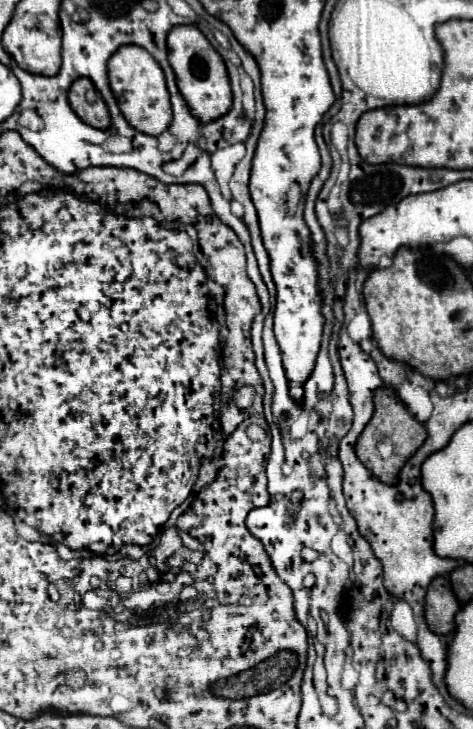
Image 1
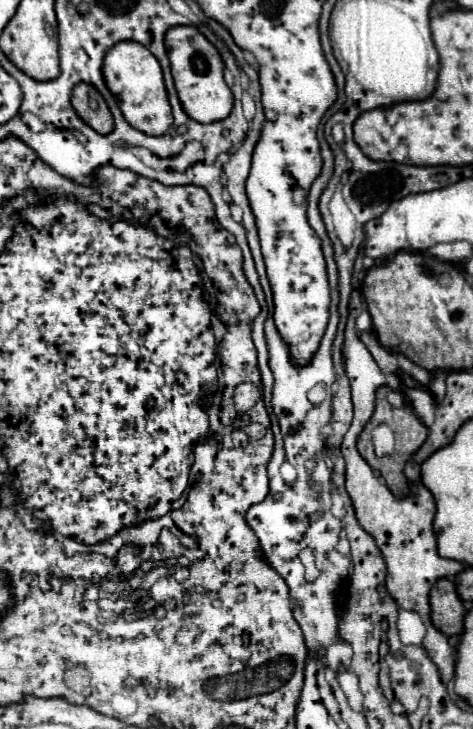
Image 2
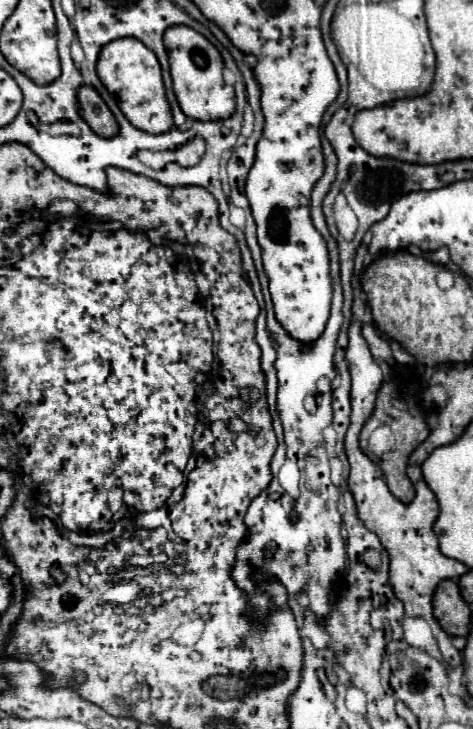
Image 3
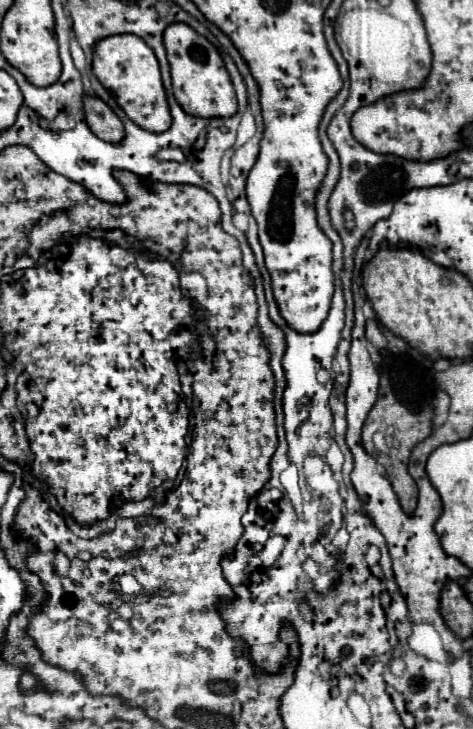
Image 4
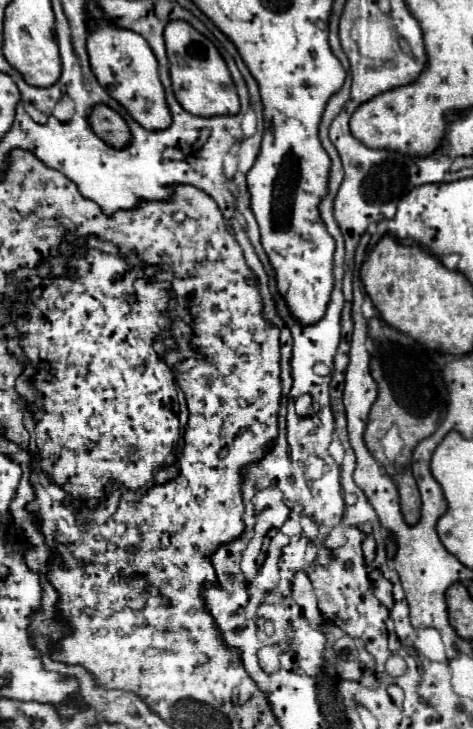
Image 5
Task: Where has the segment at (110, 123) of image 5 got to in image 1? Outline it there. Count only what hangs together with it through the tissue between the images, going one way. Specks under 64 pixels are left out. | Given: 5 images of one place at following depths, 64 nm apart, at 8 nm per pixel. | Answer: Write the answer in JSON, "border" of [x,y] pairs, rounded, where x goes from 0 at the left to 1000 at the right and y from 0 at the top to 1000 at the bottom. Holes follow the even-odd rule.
{"border":[[[165,107],[148,121],[148,145],[152,151],[190,173],[207,178],[233,176],[233,156],[228,148],[203,123],[203,118],[186,107]]]}

